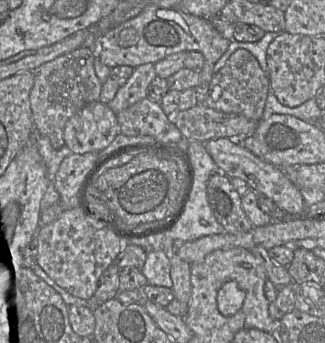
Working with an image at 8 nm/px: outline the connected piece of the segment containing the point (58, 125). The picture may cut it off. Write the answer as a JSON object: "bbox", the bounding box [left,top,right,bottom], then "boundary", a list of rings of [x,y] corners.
{"bbox":[29,47,102,149],"boundary":[[[81,47],[32,71],[34,85],[29,100],[33,128],[40,136],[48,138],[55,149],[65,145],[63,130],[66,122],[87,104],[99,101],[102,83],[95,74],[94,60],[91,48]]]}

